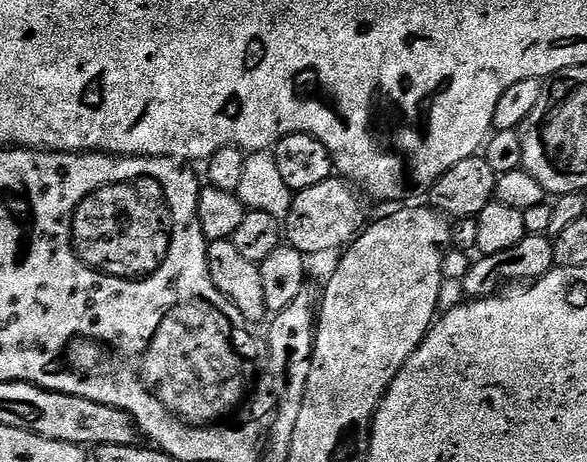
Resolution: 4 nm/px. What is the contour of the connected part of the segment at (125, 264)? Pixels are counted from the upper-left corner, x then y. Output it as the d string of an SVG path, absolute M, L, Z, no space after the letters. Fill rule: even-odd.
M137 175L126 179L124 183L118 183L118 181L104 181L104 185L96 191L92 191L92 195L87 195L85 202L76 207L74 226L73 226L73 240L80 243L82 241L82 247L80 243L80 256L84 264L88 268L91 268L96 275L106 278L106 280L122 281L125 284L137 284L143 282L148 276L151 276L168 258L168 251L170 245L170 237L173 235L172 231L172 219L166 217L166 209L164 209L164 203L162 203L162 195L160 195L160 189L146 181L144 175Z

